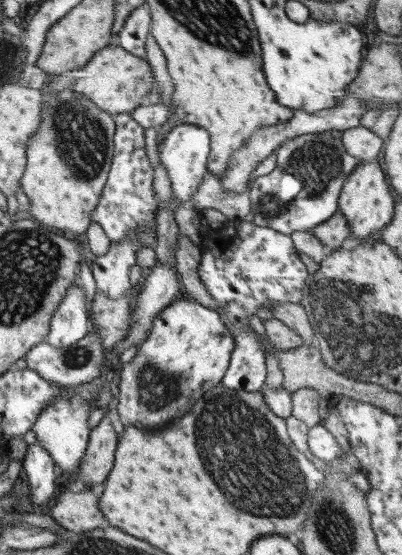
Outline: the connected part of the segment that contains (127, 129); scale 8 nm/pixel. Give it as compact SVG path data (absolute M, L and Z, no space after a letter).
M117 113L113 121L113 155L106 182L102 186L102 194L98 196L98 204L95 210L88 214L90 223L96 221L111 241L138 235L142 247L150 247L155 244L155 214L161 203L158 202L152 188L153 169L150 160L146 158L144 128L132 119L130 113Z

